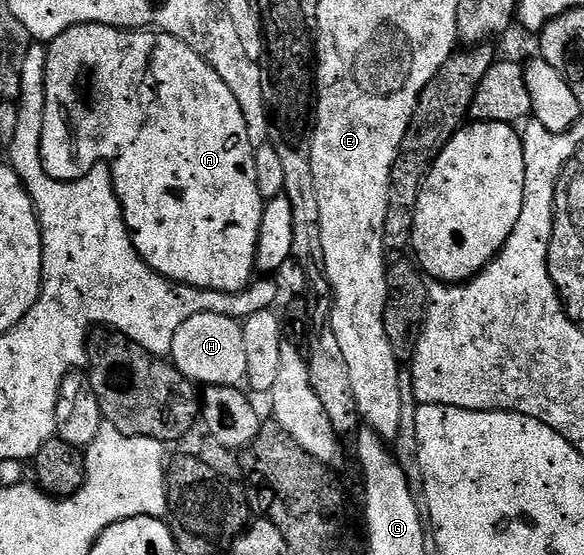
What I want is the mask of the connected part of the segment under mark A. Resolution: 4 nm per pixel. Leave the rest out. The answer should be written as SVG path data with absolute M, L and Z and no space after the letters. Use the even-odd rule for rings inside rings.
M86 23L71 27L65 33L58 35L56 39L50 40L45 69L45 117L41 141L43 168L55 179L66 180L67 170L78 169L79 155L87 162L87 165L109 163L111 177L115 181L115 192L119 198L119 204L123 206L123 216L127 222L127 228L131 231L131 240L137 253L158 275L165 276L172 283L195 287L198 291L220 291L230 295L248 290L252 282L251 274L255 275L257 271L255 251L258 248L265 204L261 191L258 189L255 154L256 147L251 144L249 129L245 125L245 113L241 113L241 105L237 105L237 97L229 93L229 85L225 85L225 81L217 77L215 70L177 37L165 35L154 29L125 31L122 27Z

